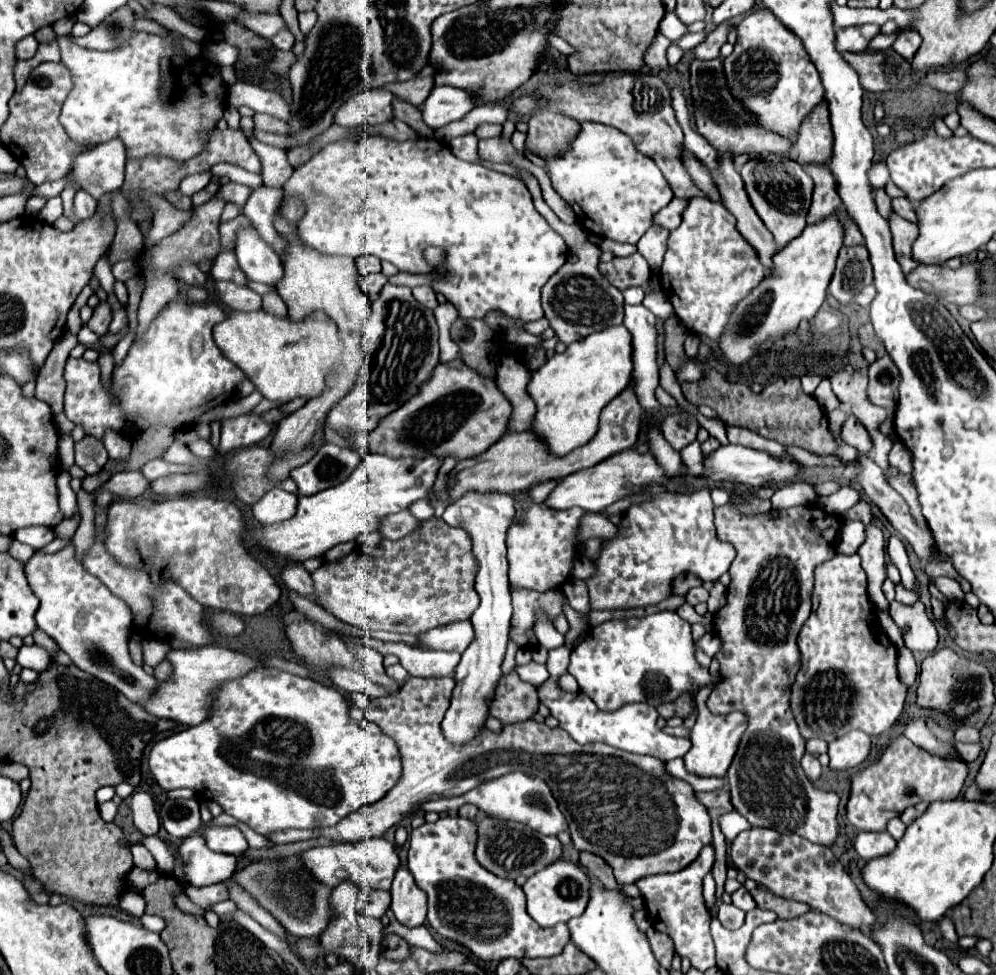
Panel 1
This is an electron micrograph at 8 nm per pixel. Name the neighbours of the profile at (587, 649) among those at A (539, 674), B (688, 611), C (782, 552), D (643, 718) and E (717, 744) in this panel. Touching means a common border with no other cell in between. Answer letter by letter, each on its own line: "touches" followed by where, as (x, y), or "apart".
A: apart
B: touches (682, 618)
C: touches (722, 678)
D: touches (618, 707)
E: touches (703, 687)

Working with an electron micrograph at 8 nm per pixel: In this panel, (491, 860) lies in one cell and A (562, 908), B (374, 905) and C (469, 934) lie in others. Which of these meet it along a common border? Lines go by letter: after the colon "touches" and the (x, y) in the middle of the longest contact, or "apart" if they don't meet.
A: touches (544, 867)
B: apart
C: touches (479, 860)

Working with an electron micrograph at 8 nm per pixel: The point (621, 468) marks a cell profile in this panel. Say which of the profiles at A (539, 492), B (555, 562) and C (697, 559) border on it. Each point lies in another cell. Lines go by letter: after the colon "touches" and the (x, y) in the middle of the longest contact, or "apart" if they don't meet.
A: touches (550, 491)
B: touches (562, 509)
C: touches (656, 485)

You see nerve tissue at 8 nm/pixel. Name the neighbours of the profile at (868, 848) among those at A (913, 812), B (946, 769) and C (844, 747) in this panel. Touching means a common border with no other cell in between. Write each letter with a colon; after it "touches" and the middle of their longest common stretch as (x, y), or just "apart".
A: apart
B: touches (873, 830)
C: apart

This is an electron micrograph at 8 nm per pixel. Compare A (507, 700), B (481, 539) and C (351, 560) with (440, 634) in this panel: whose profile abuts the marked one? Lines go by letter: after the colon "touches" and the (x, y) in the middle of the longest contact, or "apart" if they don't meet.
A: apart
B: touches (473, 636)
C: touches (442, 626)

